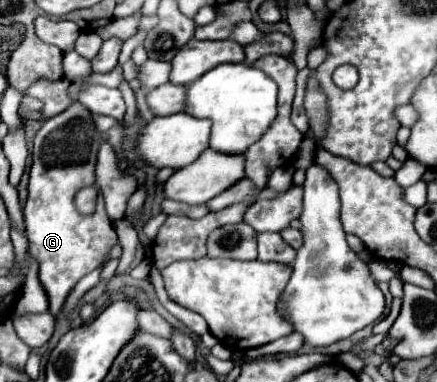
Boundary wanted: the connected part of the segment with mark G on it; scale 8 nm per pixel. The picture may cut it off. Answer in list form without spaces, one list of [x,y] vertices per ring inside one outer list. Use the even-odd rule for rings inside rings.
[[[74,102],[66,112],[60,112],[58,116],[46,120],[34,136],[24,224],[30,244],[30,256],[40,266],[42,288],[48,296],[50,314],[54,318],[60,314],[66,296],[72,292],[76,282],[96,270],[118,242],[112,220],[104,210],[102,196],[98,196],[96,210],[90,216],[80,216],[72,202],[80,188],[94,184],[98,146],[100,134],[96,130],[94,116],[80,102]]]

